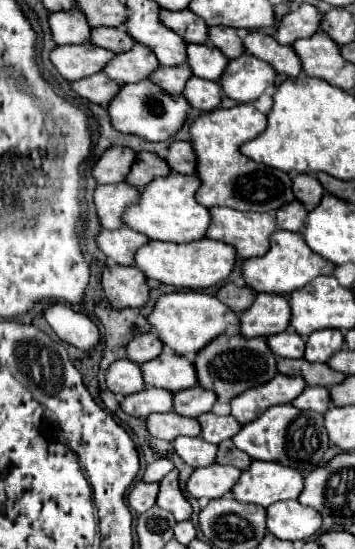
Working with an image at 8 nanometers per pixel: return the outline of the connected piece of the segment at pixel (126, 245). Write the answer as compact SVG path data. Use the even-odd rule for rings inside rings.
M117 228L117 230L101 230L97 236L95 236L95 242L97 242L97 248L107 256L107 258L113 258L117 264L123 264L123 266L129 266L133 256L135 256L135 250L141 248L149 238L131 230L131 228Z

